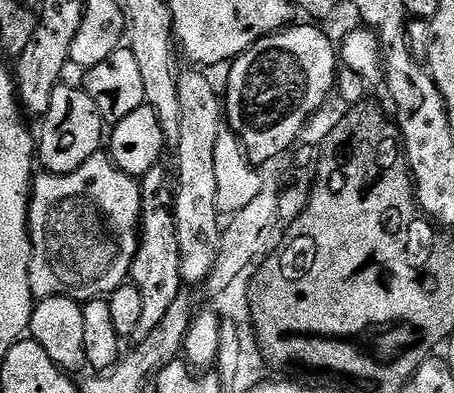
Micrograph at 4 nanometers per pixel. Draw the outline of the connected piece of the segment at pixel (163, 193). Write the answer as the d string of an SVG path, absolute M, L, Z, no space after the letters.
M162 166L154 167L140 180L143 209L140 215L140 241L131 267L130 278L141 293L141 319L131 329L133 341L139 342L151 332L152 326L159 323L161 317L169 311L173 301L180 298L183 288L181 277L180 247L176 237L175 216L169 208L172 192L165 185L165 173Z

